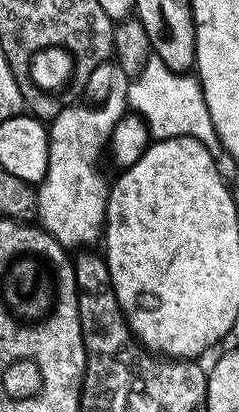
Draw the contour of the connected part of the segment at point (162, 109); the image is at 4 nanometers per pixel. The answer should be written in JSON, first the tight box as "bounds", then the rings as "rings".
{"bounds":[126,55,223,153],"rings":[[[151,55],[138,75],[129,81],[126,102],[141,117],[155,141],[171,140],[174,136],[193,136],[211,153],[223,151],[222,140],[216,134],[204,102],[201,84],[185,71],[174,72],[159,56]]]}

